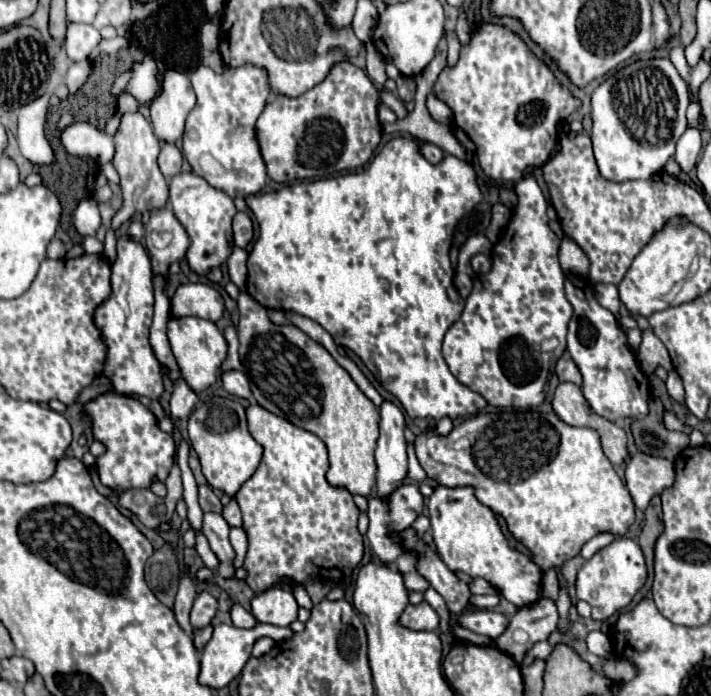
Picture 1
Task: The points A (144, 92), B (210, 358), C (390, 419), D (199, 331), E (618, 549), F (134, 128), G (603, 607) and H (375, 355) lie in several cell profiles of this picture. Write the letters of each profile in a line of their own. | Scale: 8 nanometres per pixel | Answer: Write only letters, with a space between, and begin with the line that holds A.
A
B D
C
E G
F
H

